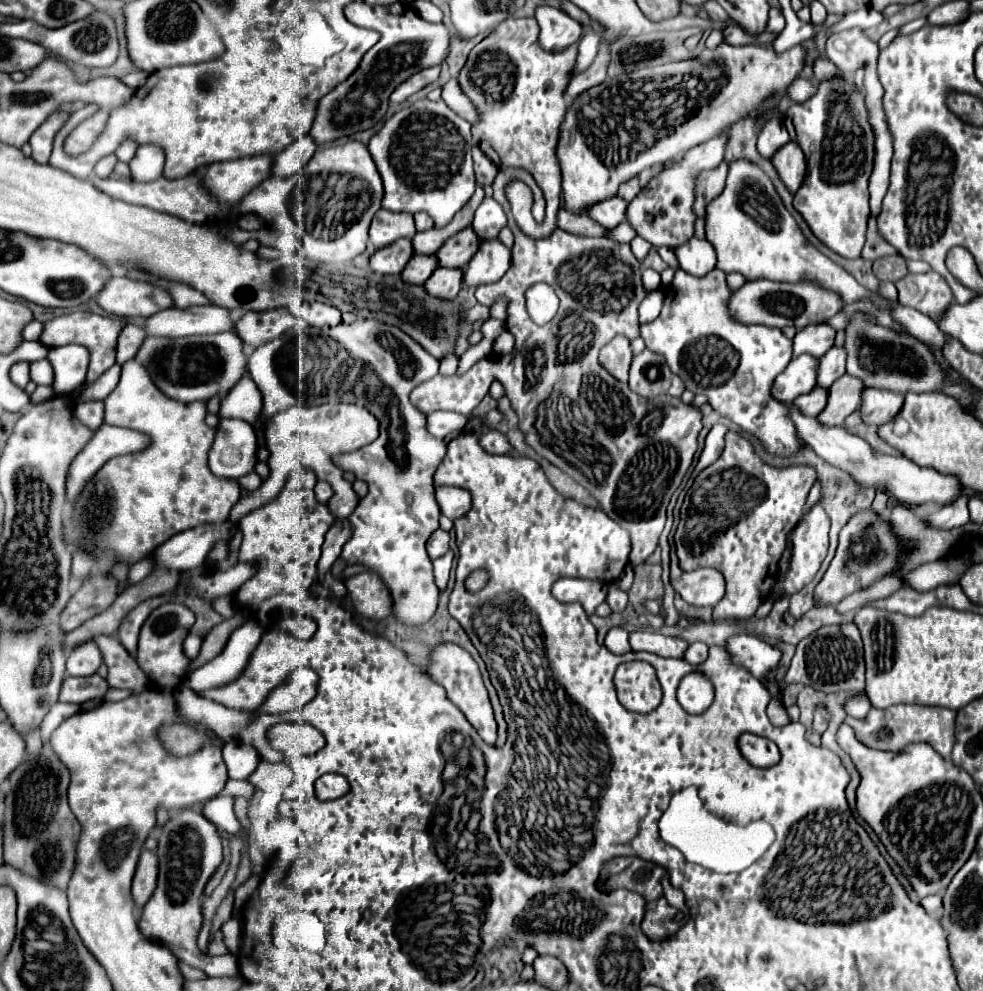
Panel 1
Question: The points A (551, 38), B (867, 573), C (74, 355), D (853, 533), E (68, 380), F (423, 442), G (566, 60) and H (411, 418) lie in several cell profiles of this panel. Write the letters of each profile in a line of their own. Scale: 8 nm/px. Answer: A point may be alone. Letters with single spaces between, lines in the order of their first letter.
A
B D
C E
F H
G

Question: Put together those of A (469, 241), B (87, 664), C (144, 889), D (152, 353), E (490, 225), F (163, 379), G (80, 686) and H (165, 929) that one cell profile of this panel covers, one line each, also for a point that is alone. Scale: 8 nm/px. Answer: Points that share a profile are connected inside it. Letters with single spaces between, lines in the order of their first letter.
A
B
C
D F
E
G
H

